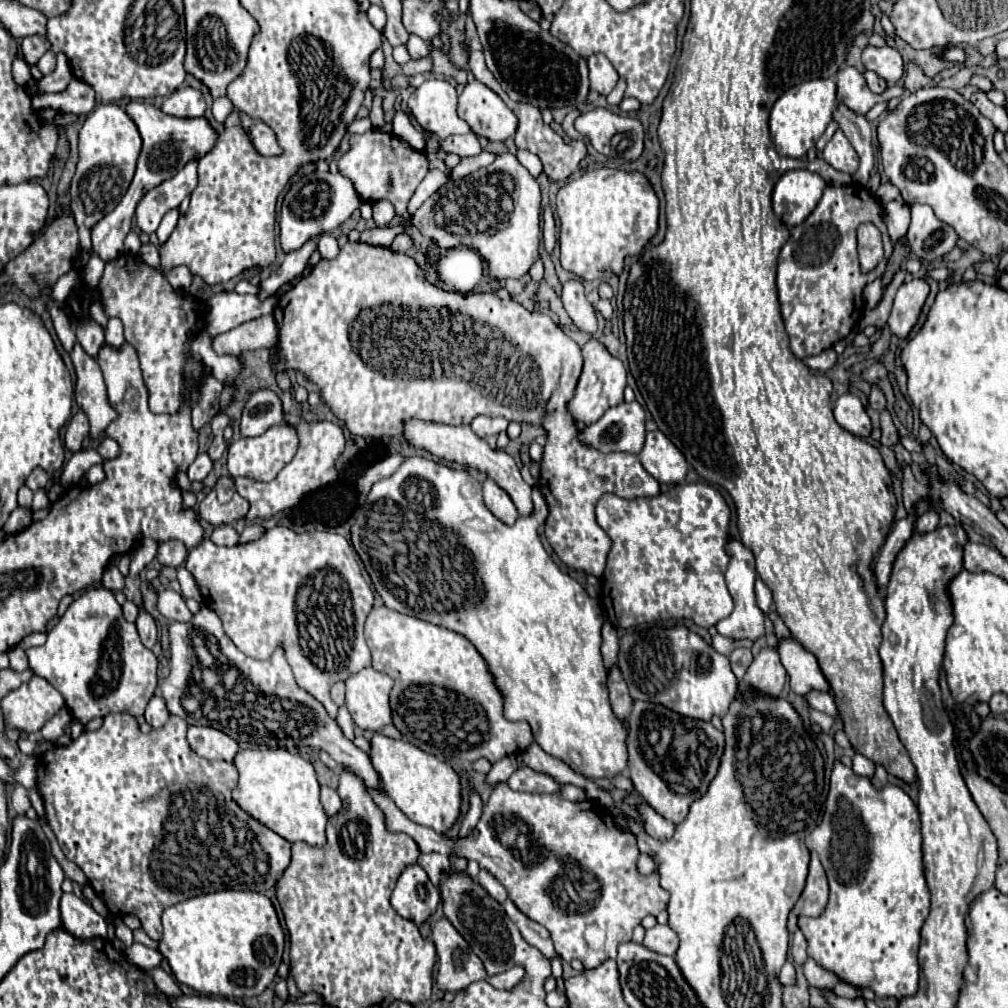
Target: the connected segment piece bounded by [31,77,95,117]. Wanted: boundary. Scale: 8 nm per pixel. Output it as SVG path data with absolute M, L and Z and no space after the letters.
M74 77L67 89L61 93L45 93L31 97L31 109L39 111L43 107L53 107L61 113L73 113L77 117L87 117L89 111L95 109L95 93L93 89Z

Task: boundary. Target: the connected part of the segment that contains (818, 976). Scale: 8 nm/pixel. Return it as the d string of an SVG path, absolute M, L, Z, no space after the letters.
M807 959L807 963L803 965L803 973L805 973L809 985L813 985L813 987L829 987L829 989L833 989L835 983L839 981L833 973L819 967L813 959Z

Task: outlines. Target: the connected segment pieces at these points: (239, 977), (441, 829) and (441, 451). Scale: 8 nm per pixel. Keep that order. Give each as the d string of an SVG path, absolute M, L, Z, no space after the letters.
M217 891L171 905L163 911L163 929L159 951L169 961L177 981L199 993L227 999L261 995L275 979L285 949L285 935L273 903L263 893L253 891Z
M383 733L373 735L369 755L387 795L411 821L437 833L447 833L453 827L461 813L461 777L451 765L421 751L409 741L389 739Z
M409 421L405 423L405 429L403 429L403 437L415 445L415 447L421 447L421 449L427 449L429 453L437 455L437 457L443 457L447 461L455 461L459 465L467 465L471 469L479 469L483 471L487 477L491 477L501 489L505 489L509 493L509 497L513 499L519 515L527 517L533 513L533 501L531 501L531 487L523 481L521 473L519 473L519 467L515 465L513 457L509 457L507 453L503 451L495 451L495 449L489 449L489 445L479 439L469 425L465 427L453 427L453 425L443 425L443 423L427 423L427 421Z

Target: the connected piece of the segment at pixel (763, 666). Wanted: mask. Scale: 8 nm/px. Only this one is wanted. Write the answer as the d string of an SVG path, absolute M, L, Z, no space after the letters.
M763 647L759 655L755 655L751 667L741 679L741 691L747 687L755 687L757 691L777 697L787 681L787 671L781 665L777 647Z

